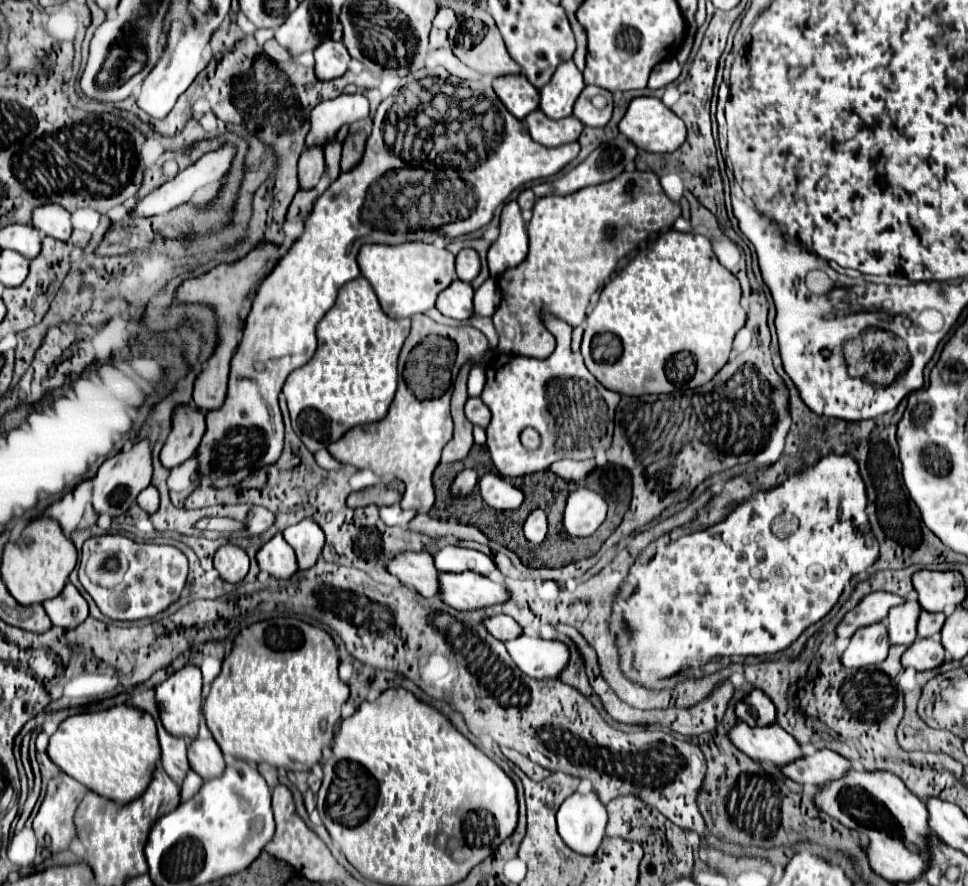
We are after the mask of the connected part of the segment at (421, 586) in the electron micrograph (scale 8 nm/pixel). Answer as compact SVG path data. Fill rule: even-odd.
M397 553L387 559L387 571L397 577L403 585L419 591L423 597L433 597L433 581L437 583L437 569L429 553Z

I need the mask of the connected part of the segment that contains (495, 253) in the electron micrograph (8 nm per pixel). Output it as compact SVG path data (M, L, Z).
M509 201L501 213L501 233L489 249L491 277L503 275L527 257L527 229L517 201Z

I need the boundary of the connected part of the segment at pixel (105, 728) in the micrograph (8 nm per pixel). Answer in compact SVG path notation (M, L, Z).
M127 705L73 715L51 735L47 755L63 773L77 779L93 793L123 805L139 797L151 783L151 773L159 761L155 721L149 713Z

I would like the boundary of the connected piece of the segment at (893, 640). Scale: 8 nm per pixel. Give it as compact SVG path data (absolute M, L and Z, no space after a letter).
M907 601L903 605L897 605L889 611L885 623L889 631L889 643L891 645L903 645L911 647L911 643L917 637L917 617L919 617L919 603L917 601Z

